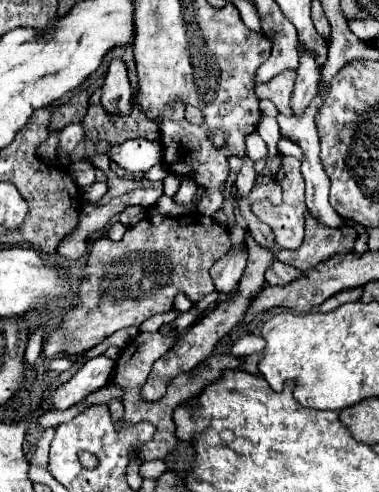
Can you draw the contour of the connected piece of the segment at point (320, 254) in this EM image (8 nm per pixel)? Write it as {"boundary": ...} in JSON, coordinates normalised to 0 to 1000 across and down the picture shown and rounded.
{"boundary":[[[807,437],[807,482],[797,502],[786,510],[723,510],[723,518],[739,530],[792,551],[807,551],[818,547],[818,539],[834,543],[871,518],[934,510],[934,490],[939,490],[939,465],[850,461],[850,453],[834,453],[834,445],[823,445],[823,437]]]}

